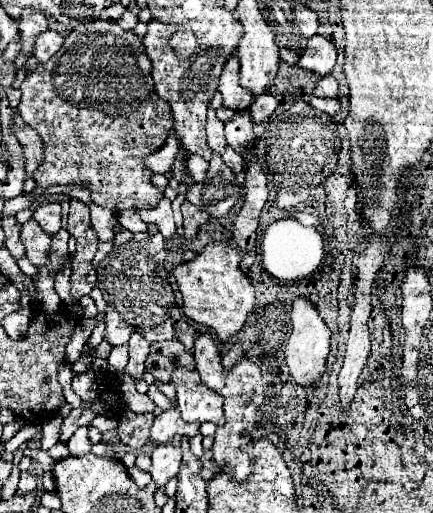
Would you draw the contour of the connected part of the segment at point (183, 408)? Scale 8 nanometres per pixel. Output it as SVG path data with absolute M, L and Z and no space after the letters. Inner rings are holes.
M176 368L172 372L172 384L178 394L178 408L184 422L214 422L224 424L222 396L206 388L196 370Z

